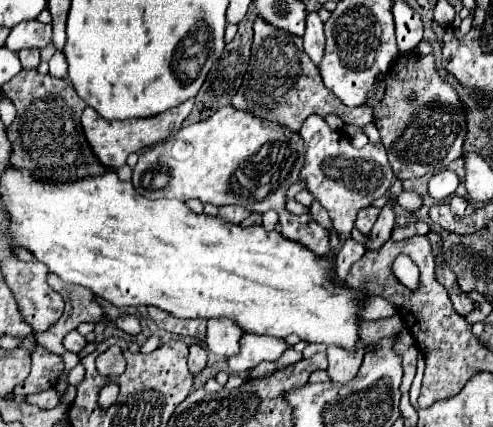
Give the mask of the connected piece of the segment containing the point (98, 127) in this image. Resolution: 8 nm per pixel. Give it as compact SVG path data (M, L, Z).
M189 98L187 102L183 102L181 106L175 106L175 108L169 108L157 116L151 116L151 118L131 118L131 120L123 120L123 122L117 122L117 120L105 120L101 118L93 108L85 108L83 112L83 118L81 118L81 124L83 124L83 130L85 130L85 136L89 138L89 144L93 148L93 152L97 152L99 160L109 166L109 168L121 168L125 162L127 162L127 156L131 152L137 152L145 146L151 146L151 144L157 144L165 138L171 136L173 130L177 130L183 120L189 116L191 108L195 104L195 98Z

